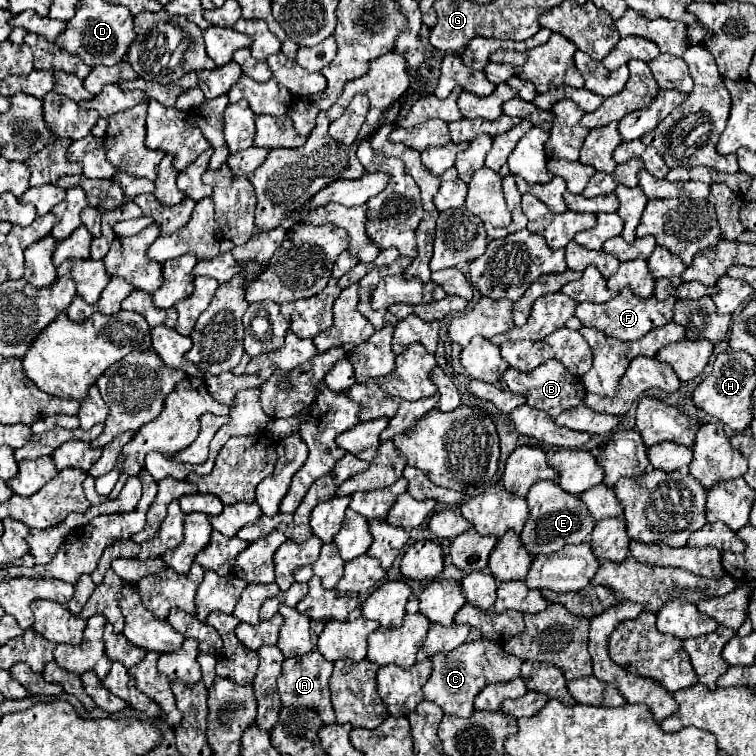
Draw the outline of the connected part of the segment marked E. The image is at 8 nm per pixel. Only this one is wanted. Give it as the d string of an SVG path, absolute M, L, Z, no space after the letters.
M547 480L547 482L533 484L525 500L529 504L529 518L519 538L521 538L521 544L527 548L527 552L531 554L531 558L539 554L553 554L567 544L581 544L595 526L595 520L589 516L589 510L585 508L585 504L581 504L577 496L569 496L567 492L561 492L557 482Z

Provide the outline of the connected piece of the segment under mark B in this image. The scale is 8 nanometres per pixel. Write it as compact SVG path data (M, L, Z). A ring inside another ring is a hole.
M547 360L545 364L537 366L533 372L525 374L525 372L515 372L513 368L509 368L501 380L499 380L499 386L503 390L509 390L509 392L515 392L519 396L525 396L527 398L527 404L531 408L537 408L537 410L543 410L547 412L551 418L557 418L565 408L575 408L579 404L583 404L583 398L585 398L585 388L581 384L581 378L573 376L571 372L567 372L565 366L561 366L557 360Z

